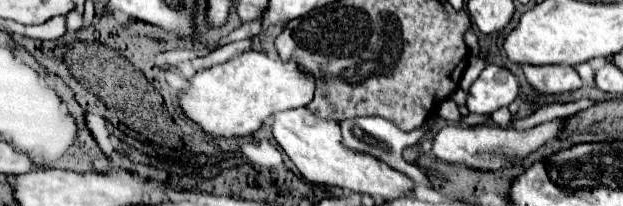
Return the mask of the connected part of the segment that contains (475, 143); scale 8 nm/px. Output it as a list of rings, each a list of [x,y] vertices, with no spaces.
[[[561,120],[545,122],[545,124],[539,124],[539,126],[525,130],[525,132],[519,132],[513,128],[503,130],[497,126],[489,126],[489,124],[475,126],[475,128],[453,124],[453,126],[445,126],[437,132],[433,146],[431,146],[431,152],[435,158],[445,160],[445,162],[467,164],[477,170],[497,170],[497,168],[501,168],[503,156],[527,156],[529,152],[537,150],[539,146],[549,142],[553,136],[557,136],[559,130],[561,130]]]

